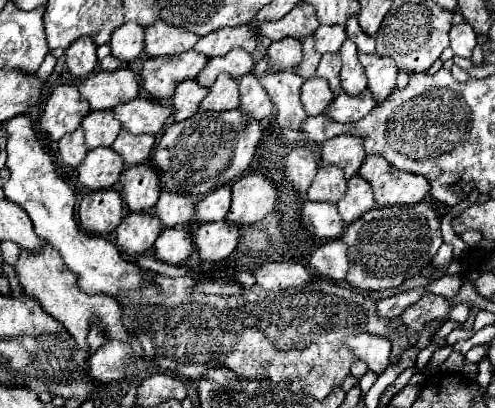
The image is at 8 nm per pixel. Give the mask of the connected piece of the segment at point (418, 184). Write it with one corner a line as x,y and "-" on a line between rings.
366,156
358,174
370,182
378,206
416,204
430,192
430,182
426,178
398,170
382,156

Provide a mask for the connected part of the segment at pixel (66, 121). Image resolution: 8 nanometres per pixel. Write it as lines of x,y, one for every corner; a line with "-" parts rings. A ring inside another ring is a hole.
64,84
48,98
40,126
52,140
60,140
64,134
74,132
88,112
90,106
88,102
82,102
78,88

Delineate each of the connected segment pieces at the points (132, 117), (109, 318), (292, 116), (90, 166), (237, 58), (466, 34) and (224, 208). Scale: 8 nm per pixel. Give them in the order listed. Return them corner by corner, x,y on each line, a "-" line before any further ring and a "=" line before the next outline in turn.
134,98
120,104
114,112
122,126
132,134
158,134
172,114
170,106
146,98
=
50,244
42,246
42,250
36,252
28,252
28,250
20,250
20,258
14,264
16,276
20,286
24,288
24,292
28,296
32,296
34,300
38,300
42,304
42,308
54,316
58,322
62,322
66,326
66,330
72,334
72,338
76,340
78,348
86,348
86,336
88,336
88,328
90,328
90,318
92,314
100,318
100,324
106,326
108,330
108,340
128,340
128,334
122,326
122,310
118,306
118,302
114,298
110,298
108,294
82,294
82,290
78,290
78,282
74,278
74,272
70,272
60,254
54,252
54,248
=
262,58
256,64
254,74
260,80
260,84
268,90
268,94
276,106
278,124
286,126
290,130
298,130
302,120
306,118
306,112
300,102
300,86
304,80
298,78
298,74
294,74
292,70
268,72
266,58
=
94,148
78,166
78,180
90,190
104,190
114,186
124,170
122,156
112,148
=
234,48
234,50
230,50
226,56
210,58
208,64
206,64
206,68
198,74
196,82
198,82
200,86
210,88
210,86
214,84
214,80
218,78
218,74
222,74
222,72
230,74
232,78
242,78
244,74
252,72
252,68
254,68
254,58
252,58
252,54
248,54
248,52
242,50
242,48
=
466,22
458,24
458,26
452,26
452,30
450,30
450,46
452,46
456,56
470,58
474,46
476,46
476,32
472,30
472,26
466,24
=
224,184
210,192
208,198
202,198
196,204
196,218
198,222
214,222
214,220
224,220
232,202
232,190
230,184

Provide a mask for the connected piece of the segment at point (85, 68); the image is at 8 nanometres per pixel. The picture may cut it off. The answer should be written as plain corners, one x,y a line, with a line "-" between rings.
82,36
82,38
74,40
68,46
68,50
66,50
68,70
78,80
90,76
92,70
96,68
96,62
98,62
98,58
96,58
96,44
88,36

